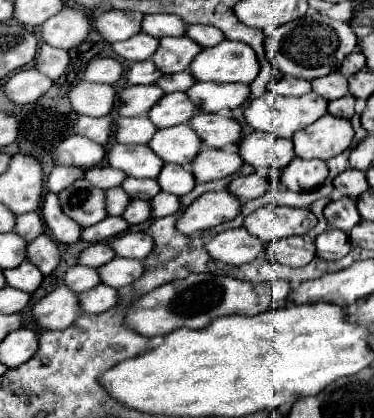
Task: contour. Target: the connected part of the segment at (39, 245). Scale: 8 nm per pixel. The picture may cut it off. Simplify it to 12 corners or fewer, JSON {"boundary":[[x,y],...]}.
{"boundary":[[43,233],[27,243],[27,261],[43,275],[59,265],[59,249]]}

